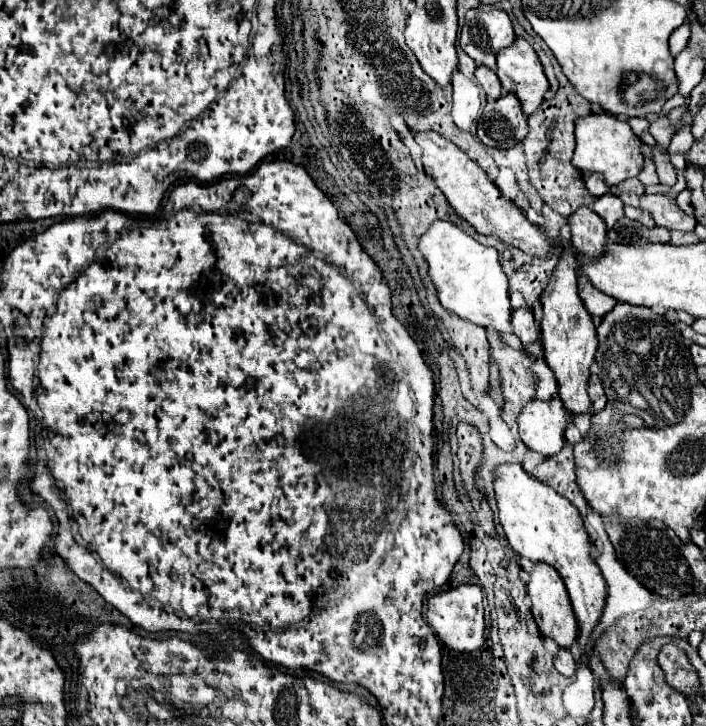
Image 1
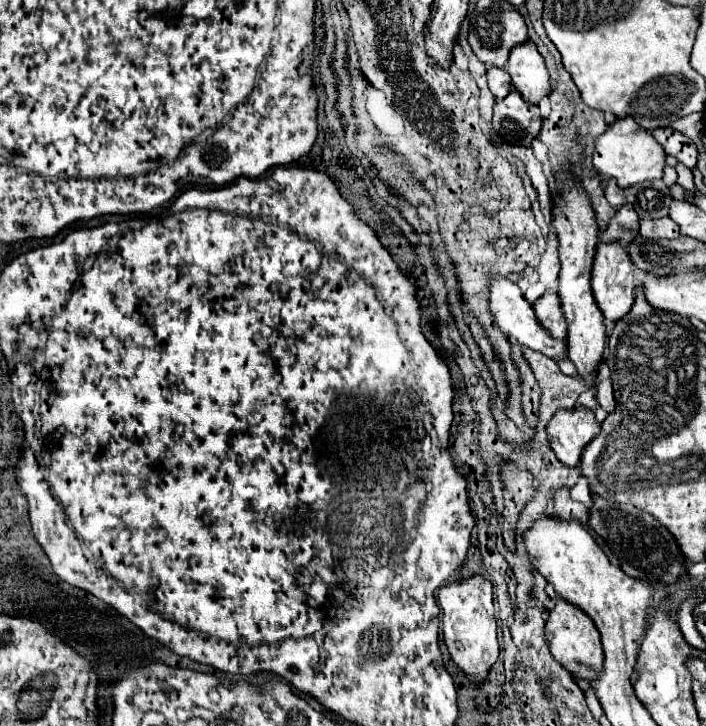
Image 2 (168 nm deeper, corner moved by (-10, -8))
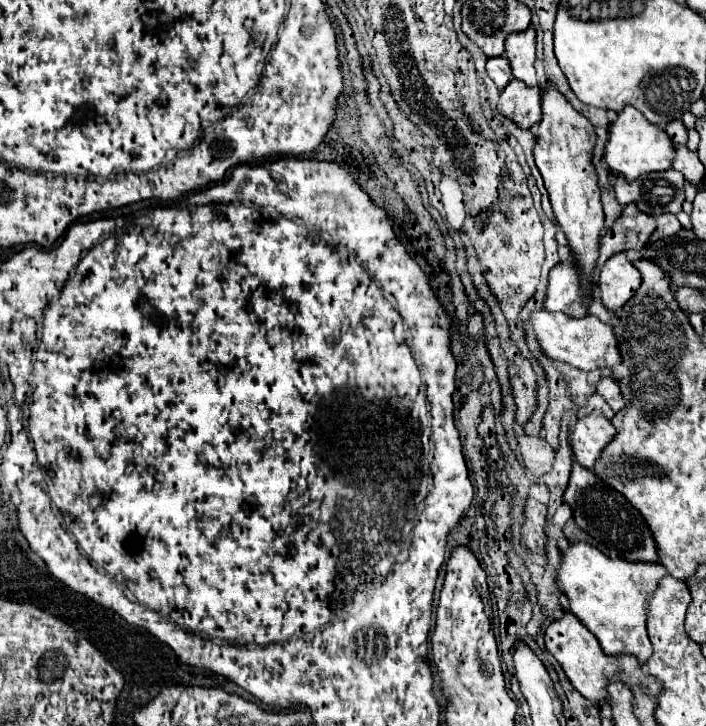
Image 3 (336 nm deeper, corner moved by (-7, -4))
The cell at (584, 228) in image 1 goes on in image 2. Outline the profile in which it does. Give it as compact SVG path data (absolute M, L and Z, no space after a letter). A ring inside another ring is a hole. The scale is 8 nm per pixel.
M599 244L597 254L595 254L595 264L593 264L593 294L595 300L607 320L619 320L623 318L633 304L633 292L635 292L635 266L627 254L627 250L621 244Z

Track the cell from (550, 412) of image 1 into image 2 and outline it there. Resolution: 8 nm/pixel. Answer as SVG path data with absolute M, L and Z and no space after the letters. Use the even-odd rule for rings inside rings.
M573 408L557 412L549 424L549 444L565 466L579 466L585 446L601 432L593 410Z

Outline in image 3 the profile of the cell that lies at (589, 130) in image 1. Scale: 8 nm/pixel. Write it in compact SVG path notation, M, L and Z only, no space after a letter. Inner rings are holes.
M626 106L608 130L608 142L604 148L604 160L612 172L618 172L626 180L636 180L642 174L668 170L674 160L674 146L666 132L650 124L634 106Z

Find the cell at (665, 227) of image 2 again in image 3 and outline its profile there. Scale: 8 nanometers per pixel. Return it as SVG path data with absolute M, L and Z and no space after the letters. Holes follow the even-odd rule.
M664 214L664 216L658 216L656 218L656 230L652 232L652 240L658 240L658 238L662 238L662 236L672 236L672 234L676 234L678 230L680 230L682 226L680 226L680 222L676 220L676 216L674 214Z

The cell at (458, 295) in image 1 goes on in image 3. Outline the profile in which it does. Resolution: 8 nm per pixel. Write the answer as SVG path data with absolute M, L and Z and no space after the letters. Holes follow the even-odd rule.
M532 310L530 312L530 324L534 328L534 334L544 350L544 354L552 360L566 362L580 370L590 368L612 368L620 362L620 354L616 348L616 338L612 332L612 326L602 324L596 316L584 316L584 318L570 318L562 312L548 312L548 310Z

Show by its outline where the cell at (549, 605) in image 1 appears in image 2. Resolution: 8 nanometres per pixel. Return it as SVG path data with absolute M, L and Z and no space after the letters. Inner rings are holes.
M563 598L555 600L555 606L549 612L545 624L545 640L549 644L551 656L571 674L583 680L593 682L595 678L603 676L603 648L599 640L599 632L593 626L593 620L579 612L573 604L567 604Z

